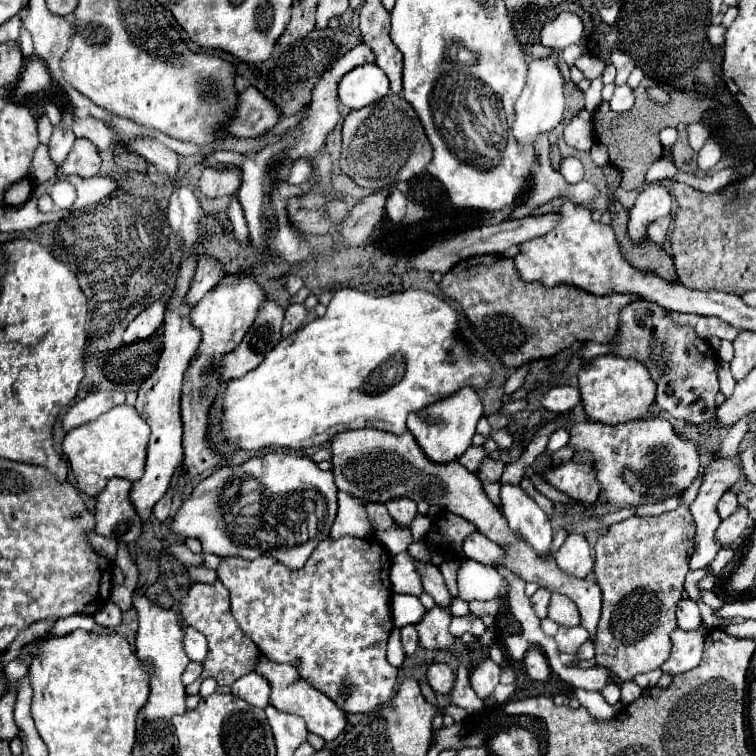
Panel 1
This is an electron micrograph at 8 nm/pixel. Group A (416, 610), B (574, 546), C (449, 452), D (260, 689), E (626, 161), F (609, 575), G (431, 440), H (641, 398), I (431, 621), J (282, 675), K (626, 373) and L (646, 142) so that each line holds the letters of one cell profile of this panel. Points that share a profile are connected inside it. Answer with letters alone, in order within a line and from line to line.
A
B
C G
D
E L
F
H K
I
J

